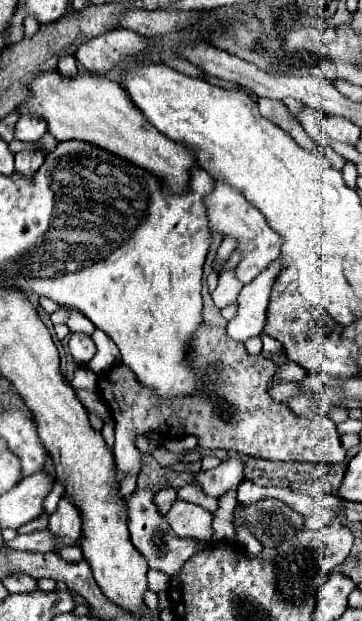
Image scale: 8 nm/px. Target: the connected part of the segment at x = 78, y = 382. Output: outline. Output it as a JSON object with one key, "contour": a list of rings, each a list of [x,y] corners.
{"contour":[[[79,367],[75,371],[75,377],[71,381],[73,389],[89,389],[89,391],[97,391],[97,375],[91,369],[83,369]]]}

